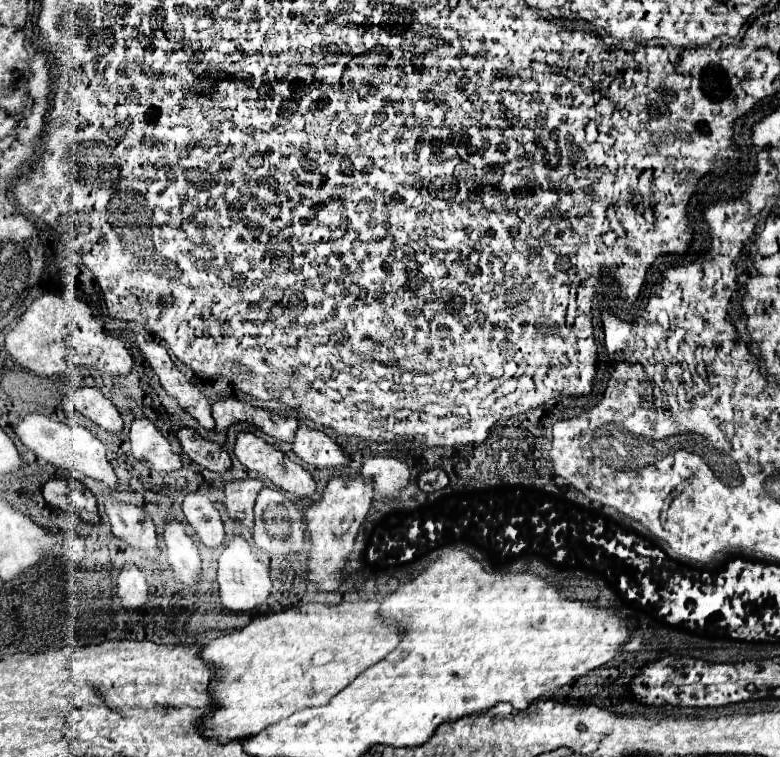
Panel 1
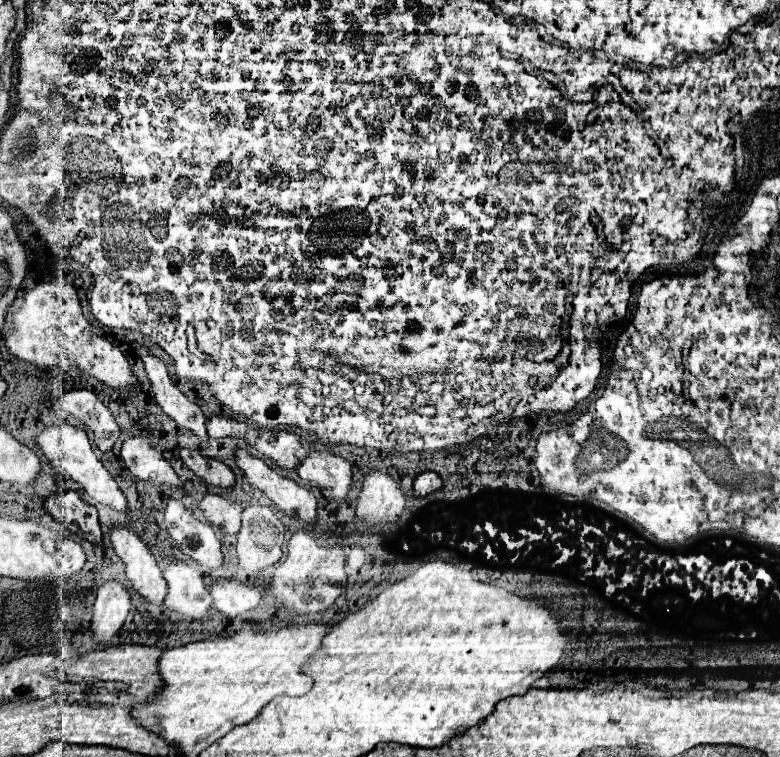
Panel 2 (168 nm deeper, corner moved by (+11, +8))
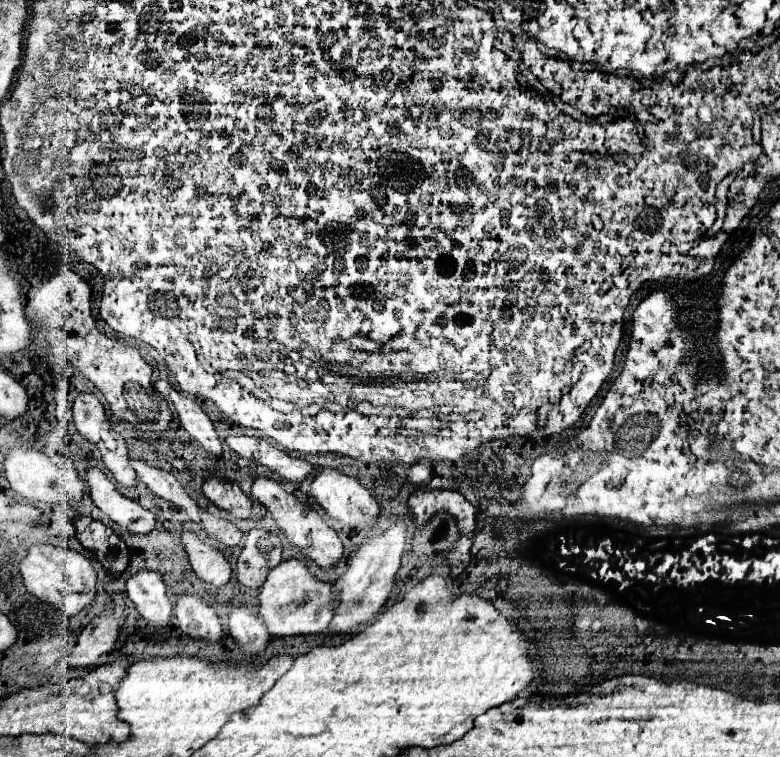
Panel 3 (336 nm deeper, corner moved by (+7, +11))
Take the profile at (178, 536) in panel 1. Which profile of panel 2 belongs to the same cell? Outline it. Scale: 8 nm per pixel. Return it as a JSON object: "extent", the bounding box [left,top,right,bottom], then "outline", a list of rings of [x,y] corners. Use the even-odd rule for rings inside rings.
{"extent":[163,560,211,622],"outline":[[[171,560],[163,572],[169,592],[165,606],[185,622],[205,620],[211,610],[211,594],[203,582],[203,572],[191,560]]]}

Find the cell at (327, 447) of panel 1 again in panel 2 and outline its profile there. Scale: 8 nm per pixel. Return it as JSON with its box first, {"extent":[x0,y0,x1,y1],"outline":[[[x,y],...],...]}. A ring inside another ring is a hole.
{"extent":[297,450,353,506],"outline":[[[309,450],[305,462],[301,462],[297,474],[301,480],[309,482],[315,488],[329,490],[329,496],[337,506],[349,502],[349,490],[353,488],[351,464],[333,452]]]}

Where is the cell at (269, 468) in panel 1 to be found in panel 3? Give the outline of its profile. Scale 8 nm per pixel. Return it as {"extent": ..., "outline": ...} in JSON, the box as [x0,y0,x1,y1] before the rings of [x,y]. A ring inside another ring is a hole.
{"extent":[251,477,343,569],"outline":[[[255,477],[253,479],[253,487],[251,487],[251,497],[257,499],[261,505],[265,505],[271,511],[271,515],[277,521],[277,527],[285,533],[289,543],[293,547],[299,547],[319,567],[329,569],[329,567],[333,567],[339,561],[339,557],[343,555],[343,545],[341,545],[337,533],[325,523],[325,519],[315,509],[311,509],[309,505],[301,503],[295,495],[287,493],[277,479]]]}

